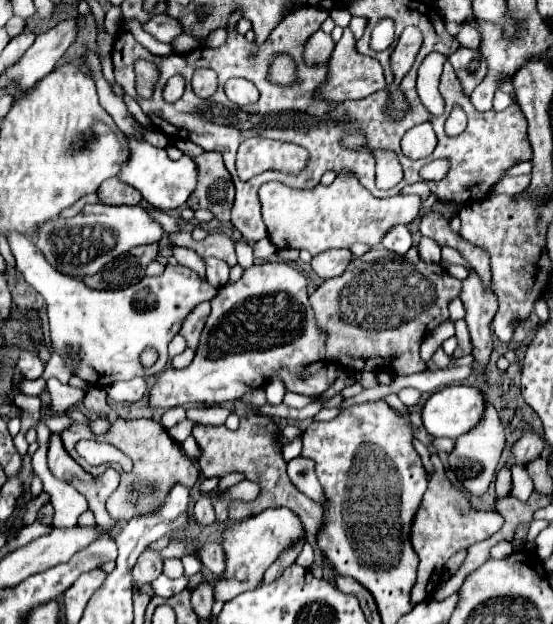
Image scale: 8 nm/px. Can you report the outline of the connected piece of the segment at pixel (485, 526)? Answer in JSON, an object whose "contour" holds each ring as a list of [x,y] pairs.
{"contour":[[[435,469],[435,474],[429,479],[427,491],[423,495],[423,503],[415,515],[413,529],[411,529],[411,543],[413,549],[419,553],[419,571],[417,571],[417,583],[411,593],[413,603],[421,603],[433,595],[437,585],[441,583],[441,575],[445,571],[445,563],[453,553],[459,549],[465,549],[473,543],[489,539],[493,533],[497,533],[503,527],[501,515],[497,511],[475,511],[471,509],[467,497],[451,485],[451,481],[445,477],[445,469]]]}

